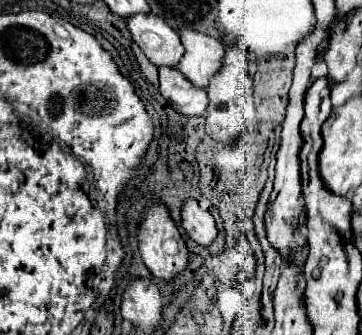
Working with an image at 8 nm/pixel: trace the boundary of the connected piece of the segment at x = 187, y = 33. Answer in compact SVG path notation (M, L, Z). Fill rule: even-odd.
M179 28L177 32L185 48L177 70L195 86L207 88L209 78L221 68L221 60L225 54L223 44L213 36L191 28Z

